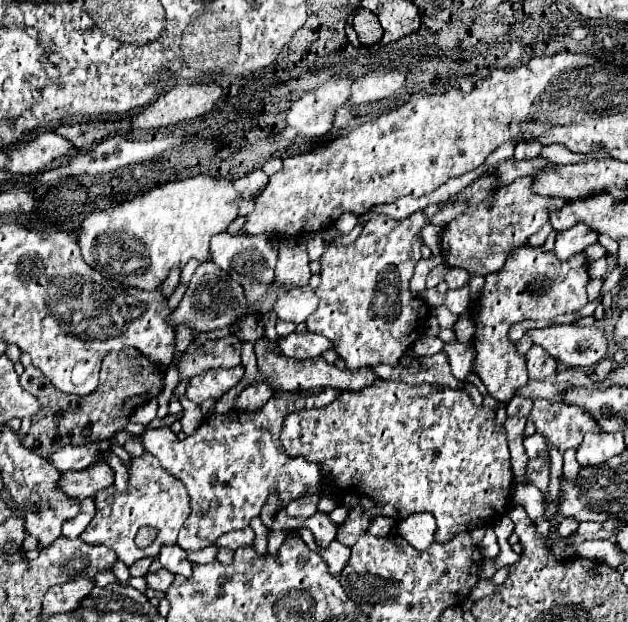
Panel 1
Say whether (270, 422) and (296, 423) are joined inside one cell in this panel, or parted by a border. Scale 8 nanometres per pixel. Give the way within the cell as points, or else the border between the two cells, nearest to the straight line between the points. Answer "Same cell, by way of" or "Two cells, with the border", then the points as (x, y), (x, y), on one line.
Two cells, with the border (286, 451), (282, 445), (281, 432), (289, 412), (301, 411), (307, 408), (320, 409)

